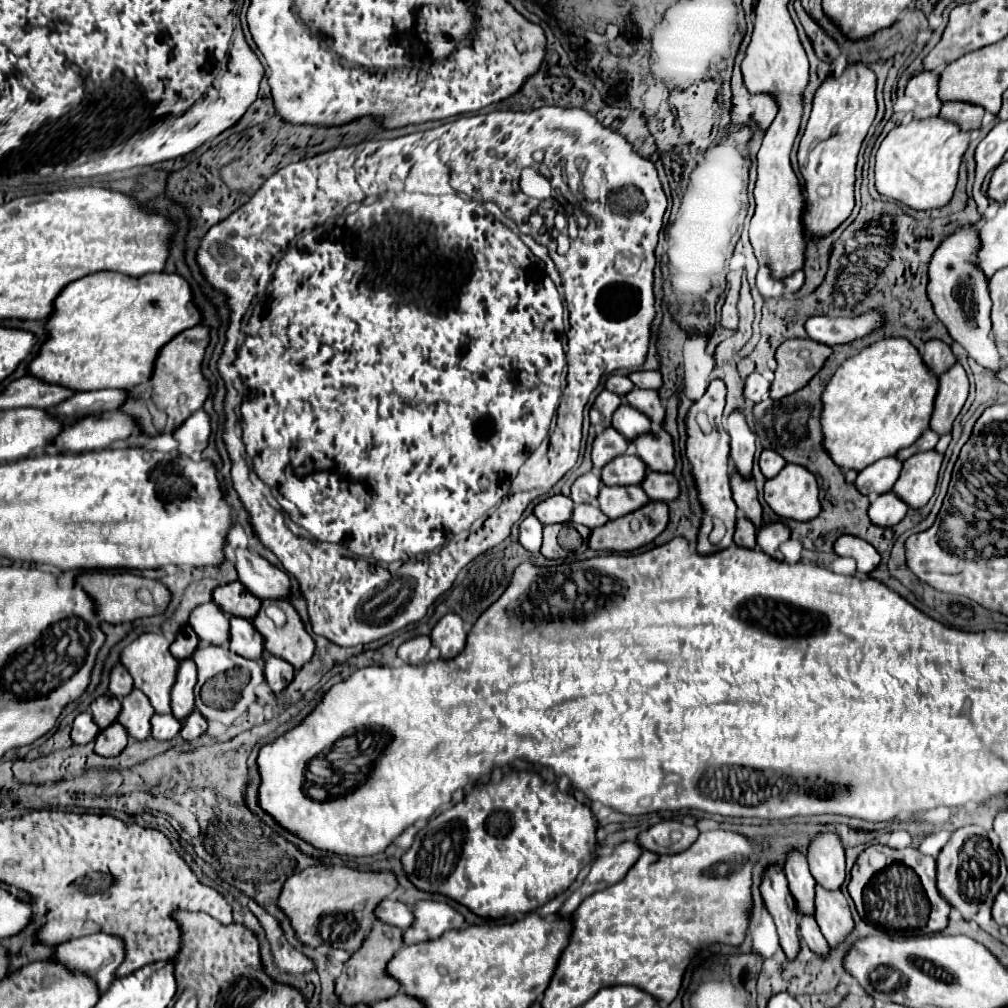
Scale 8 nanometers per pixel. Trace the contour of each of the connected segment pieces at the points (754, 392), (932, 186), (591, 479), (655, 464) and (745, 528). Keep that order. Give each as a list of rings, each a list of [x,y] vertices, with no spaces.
[[[751,373],[745,379],[745,397],[751,399],[753,403],[759,403],[767,395],[769,395],[769,381],[759,373]]]
[[[935,115],[929,119],[913,119],[907,123],[897,125],[889,131],[889,135],[883,139],[877,161],[875,161],[875,185],[877,191],[885,197],[897,199],[913,209],[935,209],[947,205],[951,199],[955,185],[957,185],[957,171],[961,165],[961,159],[969,147],[971,131],[963,131],[955,121],[945,121],[943,117]]]
[[[585,473],[581,475],[573,487],[571,487],[571,499],[575,503],[593,503],[599,495],[599,489],[601,489],[601,477],[595,475],[595,473]]]
[[[655,427],[635,441],[637,455],[645,461],[647,469],[673,473],[675,471],[675,449],[673,439],[663,427]]]
[[[739,517],[737,525],[735,525],[735,543],[741,547],[755,547],[755,525],[751,525],[751,521],[747,517]]]

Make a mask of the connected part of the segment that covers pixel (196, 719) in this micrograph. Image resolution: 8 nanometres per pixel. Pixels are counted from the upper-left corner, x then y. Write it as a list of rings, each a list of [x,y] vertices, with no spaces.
[[[193,711],[185,721],[183,721],[183,729],[181,729],[181,737],[185,741],[195,741],[199,739],[203,733],[207,731],[207,721],[203,719],[203,715],[199,715],[199,711]]]

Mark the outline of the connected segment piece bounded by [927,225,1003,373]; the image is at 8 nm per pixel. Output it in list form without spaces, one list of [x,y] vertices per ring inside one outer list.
[[[963,225],[953,235],[943,239],[935,249],[929,261],[929,283],[927,297],[933,303],[935,315],[943,321],[953,341],[965,347],[967,355],[975,359],[985,369],[997,373],[1003,369],[1001,355],[995,347],[991,335],[991,297],[989,297],[989,279],[979,269],[979,227]]]

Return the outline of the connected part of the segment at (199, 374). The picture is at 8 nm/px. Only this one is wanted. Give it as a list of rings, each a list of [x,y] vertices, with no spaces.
[[[197,325],[179,333],[159,353],[159,359],[155,363],[155,375],[151,377],[153,383],[151,401],[159,411],[167,413],[167,433],[173,433],[177,427],[181,427],[183,421],[197,409],[201,409],[209,397],[209,381],[203,375],[203,359],[207,345],[209,345],[209,327]]]

